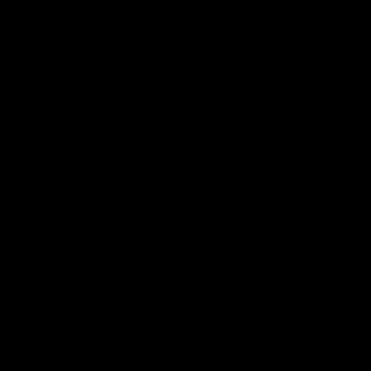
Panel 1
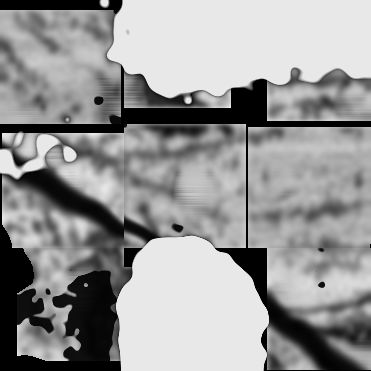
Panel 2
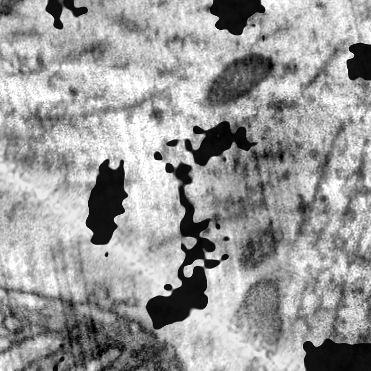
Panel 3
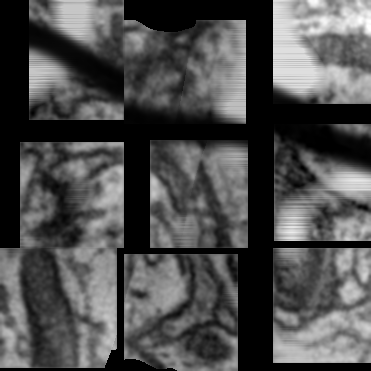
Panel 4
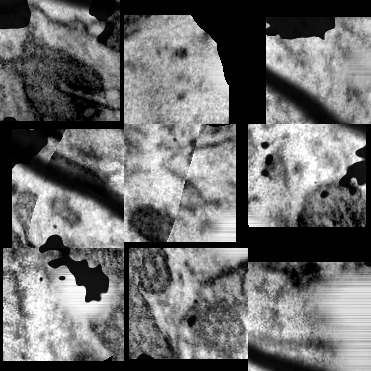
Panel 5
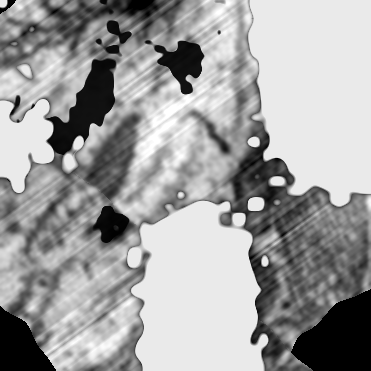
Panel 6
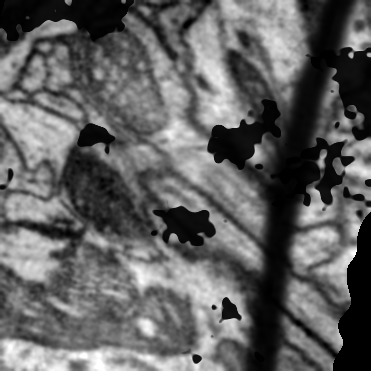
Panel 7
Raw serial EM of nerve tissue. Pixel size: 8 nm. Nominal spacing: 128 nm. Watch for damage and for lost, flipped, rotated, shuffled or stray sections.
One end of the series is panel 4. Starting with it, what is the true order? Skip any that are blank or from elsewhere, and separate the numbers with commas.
4, 7, 6, 5, 2, 3

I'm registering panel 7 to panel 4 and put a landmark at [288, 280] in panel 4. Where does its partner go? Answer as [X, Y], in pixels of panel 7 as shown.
[130, 51]

